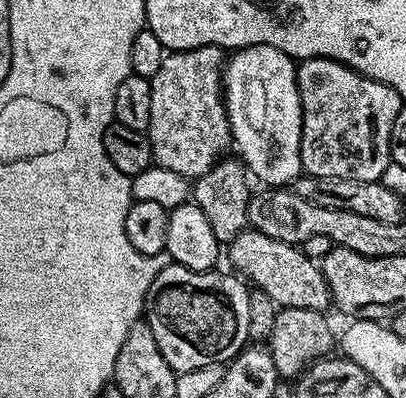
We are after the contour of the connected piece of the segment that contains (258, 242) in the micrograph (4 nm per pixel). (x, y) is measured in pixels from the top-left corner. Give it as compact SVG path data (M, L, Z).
M247 228L228 243L227 258L228 254L229 262L234 266L230 267L256 289L265 292L278 308L311 308L322 312L330 309L327 280L320 265L307 257L304 249L289 246L279 240L271 240L271 236L263 236L263 232Z

